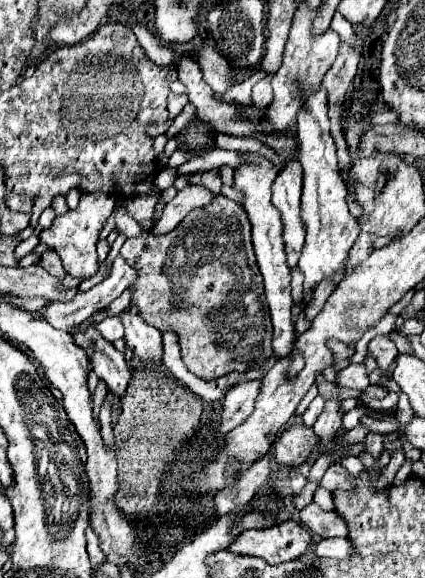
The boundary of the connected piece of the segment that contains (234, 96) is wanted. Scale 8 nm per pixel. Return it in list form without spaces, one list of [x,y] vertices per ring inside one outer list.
[[[255,70],[255,74],[245,80],[245,82],[235,84],[235,86],[229,88],[227,94],[223,94],[223,96],[215,94],[215,98],[219,98],[221,102],[233,102],[233,104],[237,104],[237,106],[251,106],[252,87],[259,82],[263,76],[267,76],[267,74],[263,74],[261,70]]]

